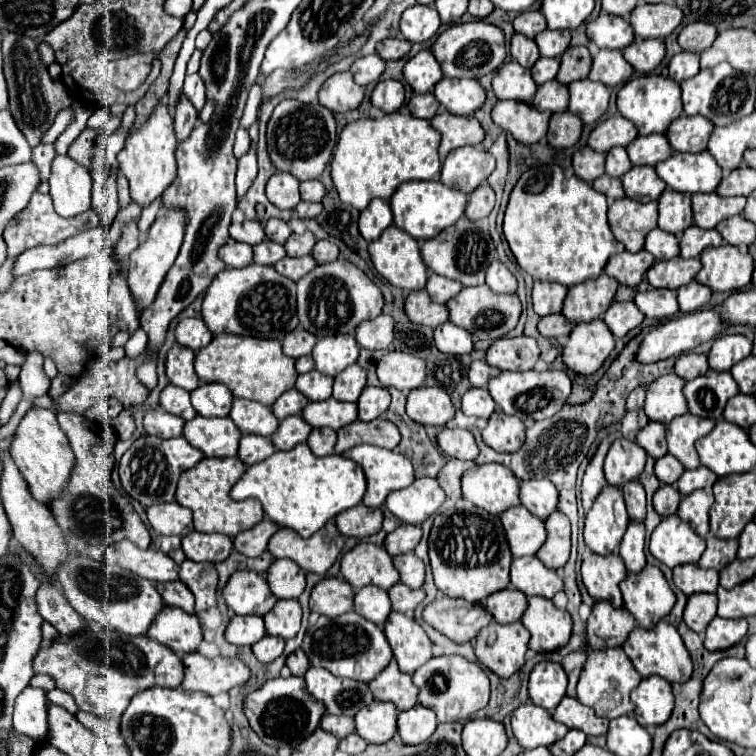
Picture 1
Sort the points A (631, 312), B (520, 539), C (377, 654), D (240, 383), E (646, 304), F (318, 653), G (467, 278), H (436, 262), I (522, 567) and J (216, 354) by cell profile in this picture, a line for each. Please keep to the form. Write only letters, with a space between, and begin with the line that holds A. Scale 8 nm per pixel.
A
B
C F
D J
E
G H
I

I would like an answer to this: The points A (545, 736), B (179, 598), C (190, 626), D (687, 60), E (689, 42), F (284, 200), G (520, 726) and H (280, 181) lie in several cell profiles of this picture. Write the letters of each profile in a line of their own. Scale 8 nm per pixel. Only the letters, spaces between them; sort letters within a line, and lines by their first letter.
A G
B
C
D
E
F H

